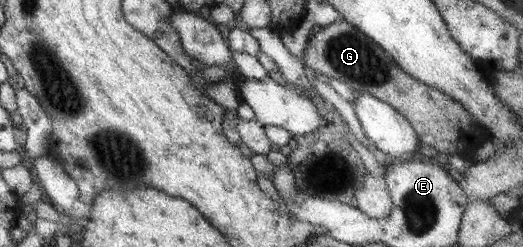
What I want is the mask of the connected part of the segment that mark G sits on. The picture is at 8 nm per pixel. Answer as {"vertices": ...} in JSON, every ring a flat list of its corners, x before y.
{"vertices":[[343,18,314,31,304,51,303,65,329,79,347,83,357,93,369,94,389,104,411,124,420,144,432,146,444,158,476,150,491,139,489,131,460,102,406,74,385,50]]}

